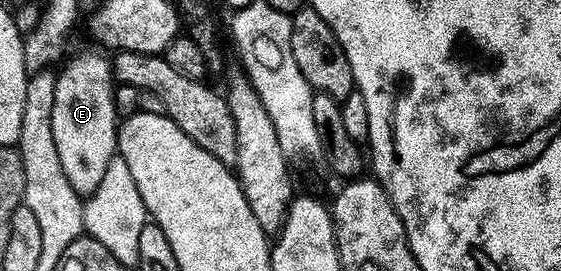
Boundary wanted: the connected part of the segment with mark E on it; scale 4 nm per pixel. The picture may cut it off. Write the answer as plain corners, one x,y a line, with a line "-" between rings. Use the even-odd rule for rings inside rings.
82,52
70,58
57,73
52,105
52,133
72,190
85,198
91,196
96,186
100,186
104,173
108,171
108,162
112,162
117,153
120,117
114,109
115,85
112,83
111,61
107,57
105,60
98,52

